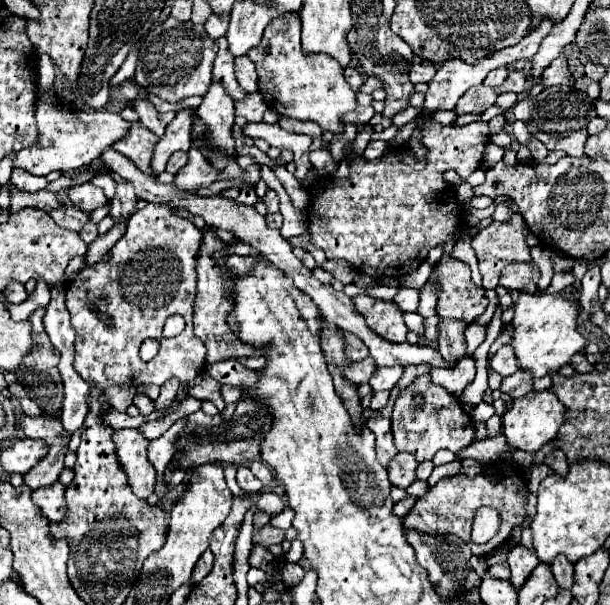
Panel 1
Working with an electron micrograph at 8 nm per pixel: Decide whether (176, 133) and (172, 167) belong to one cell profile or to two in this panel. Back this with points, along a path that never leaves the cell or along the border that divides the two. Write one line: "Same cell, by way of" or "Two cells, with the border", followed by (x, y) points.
Two cells, with the border (166, 171), (168, 160), (171, 158), (171, 155), (175, 154), (175, 151), (181, 150), (188, 152)

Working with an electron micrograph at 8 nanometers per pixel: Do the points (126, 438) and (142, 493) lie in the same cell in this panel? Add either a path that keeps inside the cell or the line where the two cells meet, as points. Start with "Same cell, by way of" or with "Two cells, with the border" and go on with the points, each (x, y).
Same cell, by way of (131, 466)

